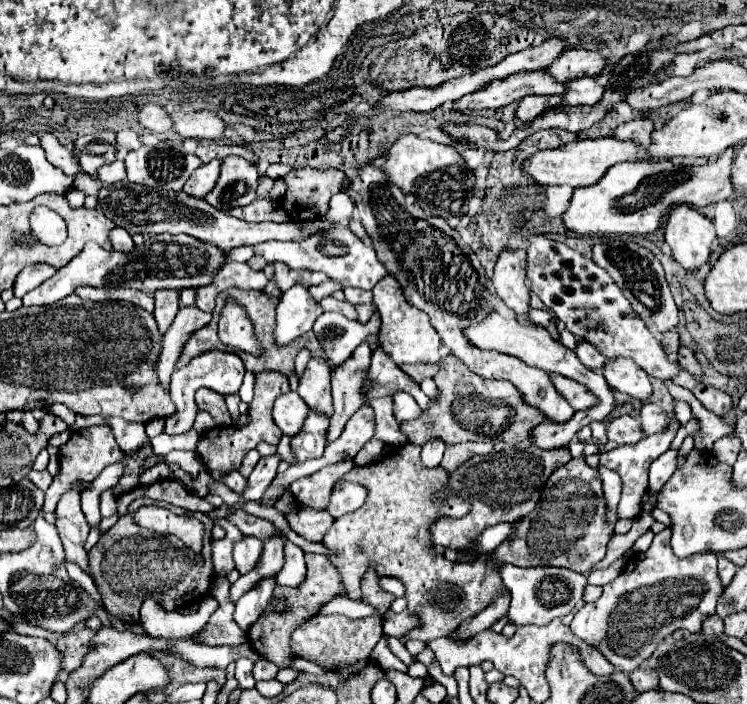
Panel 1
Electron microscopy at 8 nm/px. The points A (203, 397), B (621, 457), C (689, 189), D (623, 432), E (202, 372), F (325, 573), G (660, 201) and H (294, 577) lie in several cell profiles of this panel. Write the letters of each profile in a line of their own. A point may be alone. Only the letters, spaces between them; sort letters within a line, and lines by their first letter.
A
B
C G
D
E
F
H

